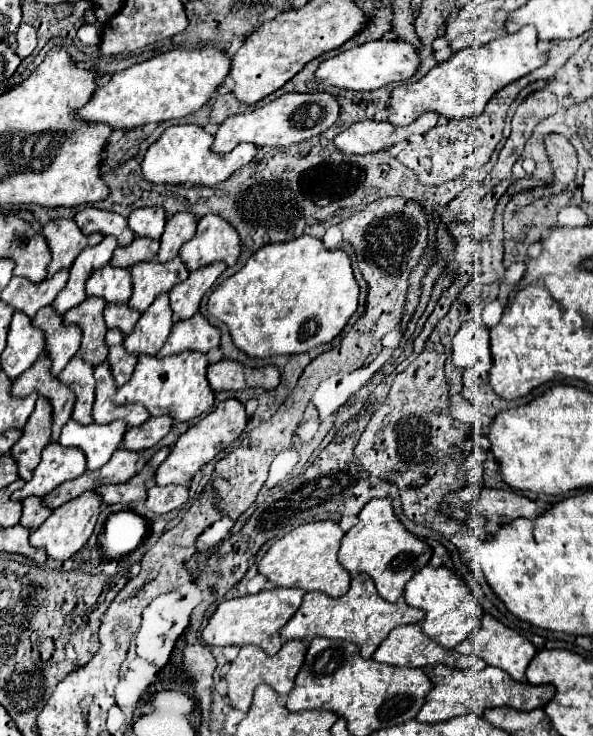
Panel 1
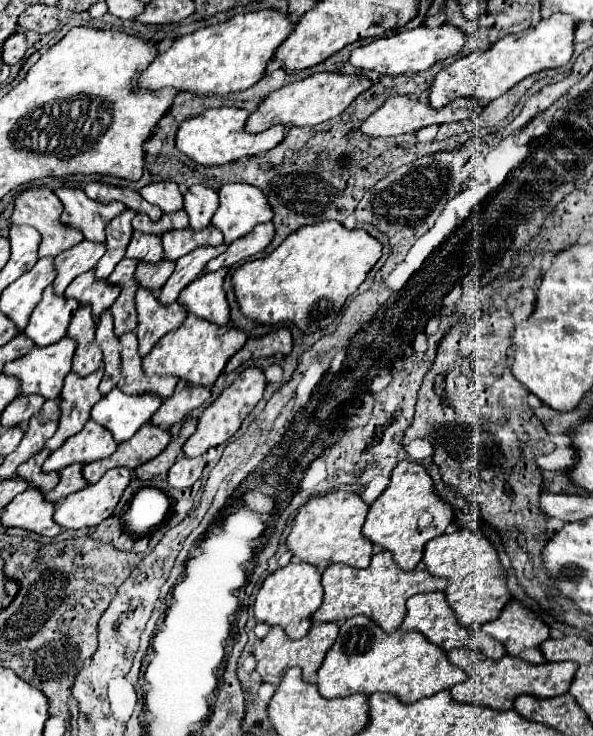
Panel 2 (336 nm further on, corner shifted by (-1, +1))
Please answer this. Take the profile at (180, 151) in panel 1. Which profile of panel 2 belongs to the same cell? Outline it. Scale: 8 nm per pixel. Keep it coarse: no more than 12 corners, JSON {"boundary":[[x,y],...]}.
{"boundary":[[210,108],[180,124],[176,146],[198,164],[266,152],[286,126],[246,132],[248,110]]}

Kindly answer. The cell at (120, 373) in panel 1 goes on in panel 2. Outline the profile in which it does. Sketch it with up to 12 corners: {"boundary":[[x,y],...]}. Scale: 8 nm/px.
{"boundary":[[138,288],[140,354],[188,316],[178,300],[158,302],[158,292]]}

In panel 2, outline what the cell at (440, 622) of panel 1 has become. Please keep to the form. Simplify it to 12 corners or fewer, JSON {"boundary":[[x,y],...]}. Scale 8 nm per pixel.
{"boundary":[[480,530],[430,540],[424,564],[448,578],[464,626],[496,620],[510,600],[498,550]]}

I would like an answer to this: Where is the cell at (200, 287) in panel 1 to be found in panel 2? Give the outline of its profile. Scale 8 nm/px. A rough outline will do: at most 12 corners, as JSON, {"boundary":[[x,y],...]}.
{"boundary":[[272,222],[258,224],[210,260],[214,272],[262,252],[274,238]]}

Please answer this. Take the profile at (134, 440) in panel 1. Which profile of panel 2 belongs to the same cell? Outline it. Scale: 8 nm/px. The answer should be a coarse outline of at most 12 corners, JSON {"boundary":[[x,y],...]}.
{"boundary":[[178,382],[152,416],[152,424],[170,428],[210,398],[210,386]]}

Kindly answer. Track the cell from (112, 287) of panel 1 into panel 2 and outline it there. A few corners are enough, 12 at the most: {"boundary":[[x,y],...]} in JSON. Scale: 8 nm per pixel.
{"boundary":[[132,234],[126,258],[162,260],[162,240],[156,234]]}

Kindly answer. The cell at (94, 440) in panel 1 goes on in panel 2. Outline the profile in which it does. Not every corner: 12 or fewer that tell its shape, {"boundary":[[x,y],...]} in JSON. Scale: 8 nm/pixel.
{"boundary":[[114,388],[92,420],[124,442],[160,408],[158,394]]}

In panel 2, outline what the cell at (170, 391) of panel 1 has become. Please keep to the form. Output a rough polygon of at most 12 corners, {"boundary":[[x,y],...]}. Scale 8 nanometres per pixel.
{"boundary":[[188,314],[144,358],[146,374],[212,386],[246,344],[234,324]]}

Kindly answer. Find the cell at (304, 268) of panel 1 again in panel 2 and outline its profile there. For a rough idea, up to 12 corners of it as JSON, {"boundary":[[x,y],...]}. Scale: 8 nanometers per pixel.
{"boundary":[[340,222],[242,264],[244,316],[330,326],[382,256]]}

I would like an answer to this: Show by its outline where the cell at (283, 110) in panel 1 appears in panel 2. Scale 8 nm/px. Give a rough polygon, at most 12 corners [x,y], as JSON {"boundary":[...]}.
{"boundary":[[320,72],[282,86],[246,130],[314,126],[372,86],[364,74]]}

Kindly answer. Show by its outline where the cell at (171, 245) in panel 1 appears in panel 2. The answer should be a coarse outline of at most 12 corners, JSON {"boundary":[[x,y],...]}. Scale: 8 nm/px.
{"boundary":[[194,184],[184,194],[190,228],[202,230],[218,208],[218,192]]}

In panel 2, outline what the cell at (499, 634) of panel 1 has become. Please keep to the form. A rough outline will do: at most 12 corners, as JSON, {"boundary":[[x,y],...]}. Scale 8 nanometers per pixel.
{"boundary":[[510,600],[482,630],[510,656],[544,662],[550,628],[522,602]]}

